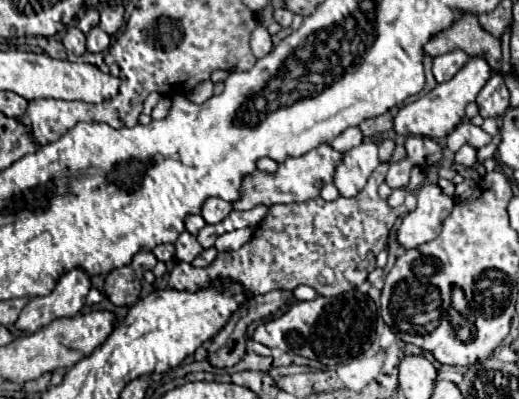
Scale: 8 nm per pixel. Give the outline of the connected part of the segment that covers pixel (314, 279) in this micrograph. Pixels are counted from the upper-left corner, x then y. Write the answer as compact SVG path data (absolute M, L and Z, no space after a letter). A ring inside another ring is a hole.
M397 145L391 161L379 163L365 189L351 199L339 197L335 201L323 201L315 197L307 203L269 207L267 217L255 227L249 243L237 251L219 253L205 269L177 263L171 271L169 285L193 293L207 289L217 279L229 279L239 283L247 297L265 295L275 289L293 291L297 285L309 285L319 295L335 297L363 285L367 275L375 269L375 257L383 251L397 219L387 201L377 195L377 187L385 181L389 165L405 159L405 155L405 147Z

